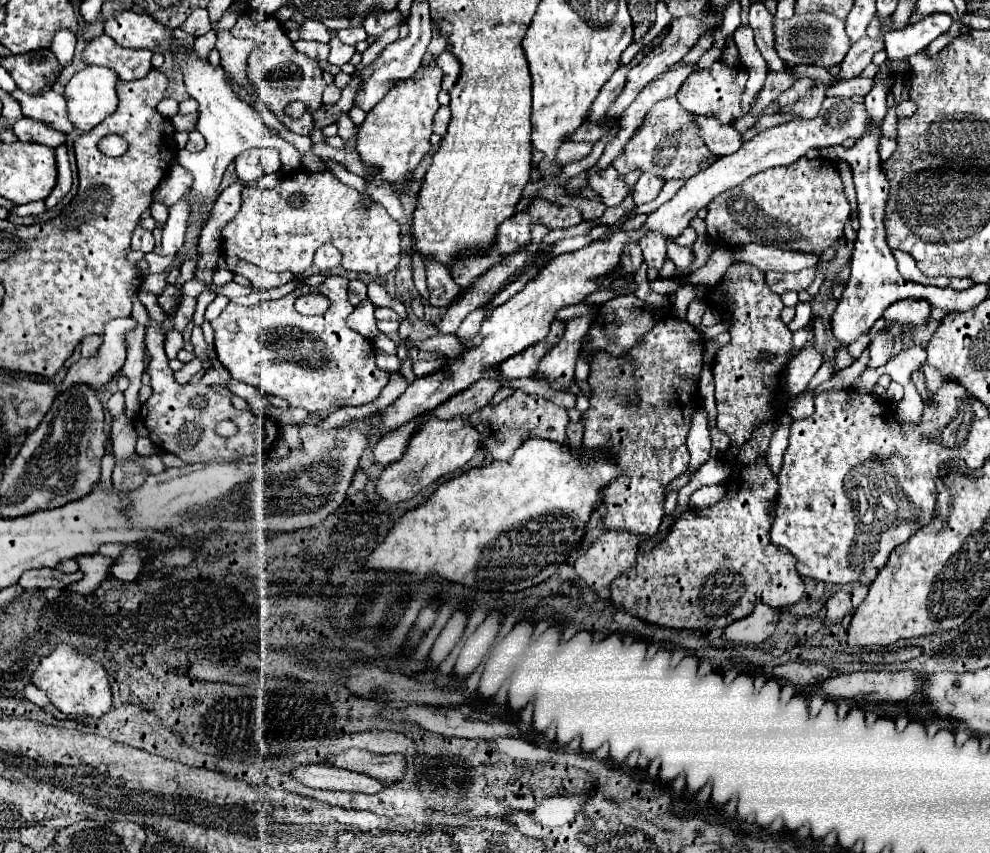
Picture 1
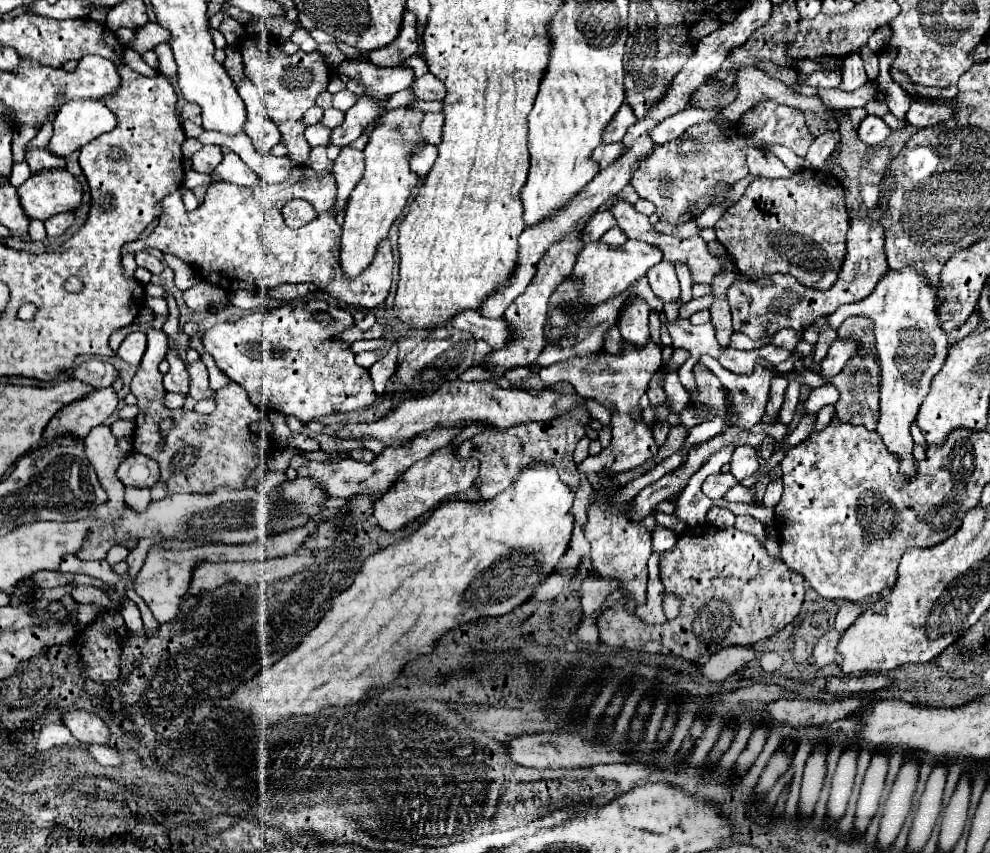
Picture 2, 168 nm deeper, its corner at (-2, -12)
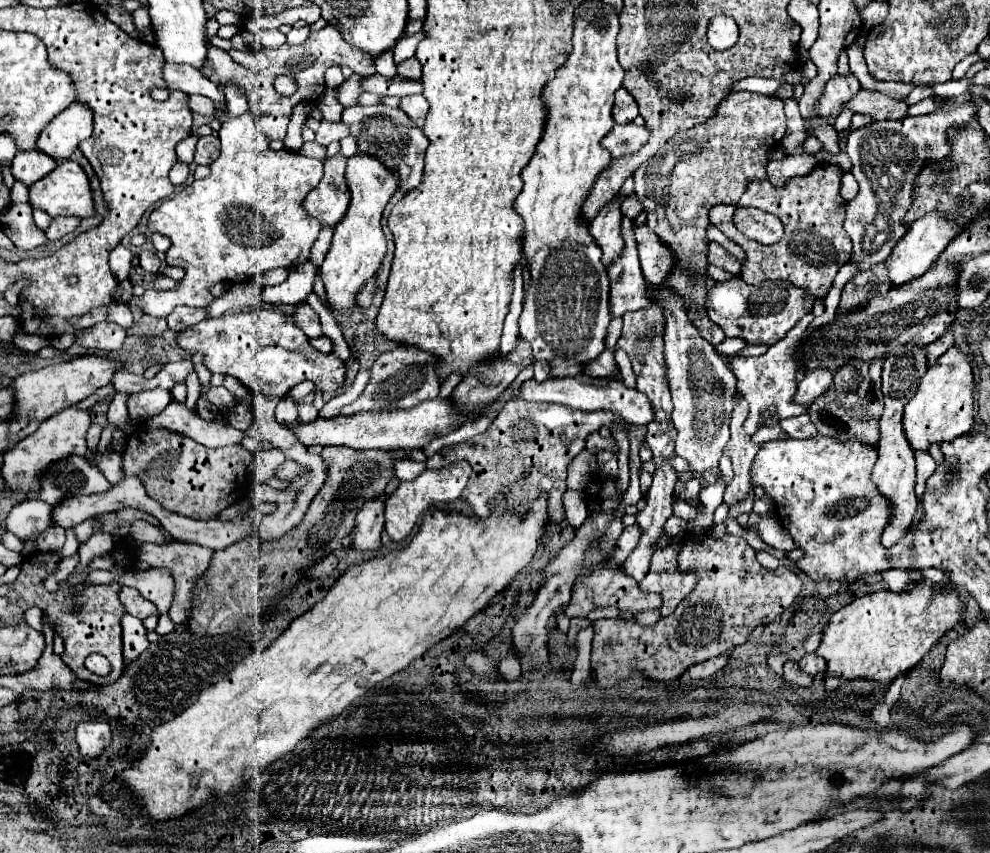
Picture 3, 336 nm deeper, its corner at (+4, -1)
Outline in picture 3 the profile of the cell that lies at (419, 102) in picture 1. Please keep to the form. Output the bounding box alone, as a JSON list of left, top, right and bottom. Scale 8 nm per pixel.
[322,153,400,315]

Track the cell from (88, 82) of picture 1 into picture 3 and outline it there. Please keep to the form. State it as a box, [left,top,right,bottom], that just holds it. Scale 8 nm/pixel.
[36,101,94,159]

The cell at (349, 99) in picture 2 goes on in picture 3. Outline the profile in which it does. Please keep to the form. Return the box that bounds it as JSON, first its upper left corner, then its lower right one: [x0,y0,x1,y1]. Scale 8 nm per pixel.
[318,89,342,121]

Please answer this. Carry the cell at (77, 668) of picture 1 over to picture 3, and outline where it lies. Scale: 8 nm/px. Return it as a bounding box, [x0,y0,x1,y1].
[76,721,110,757]

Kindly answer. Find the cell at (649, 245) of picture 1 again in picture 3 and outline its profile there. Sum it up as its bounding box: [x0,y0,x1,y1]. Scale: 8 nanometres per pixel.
[654,285,736,475]

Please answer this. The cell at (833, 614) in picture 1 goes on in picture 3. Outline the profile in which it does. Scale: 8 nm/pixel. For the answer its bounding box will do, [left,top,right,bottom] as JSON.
[800,653,826,675]

